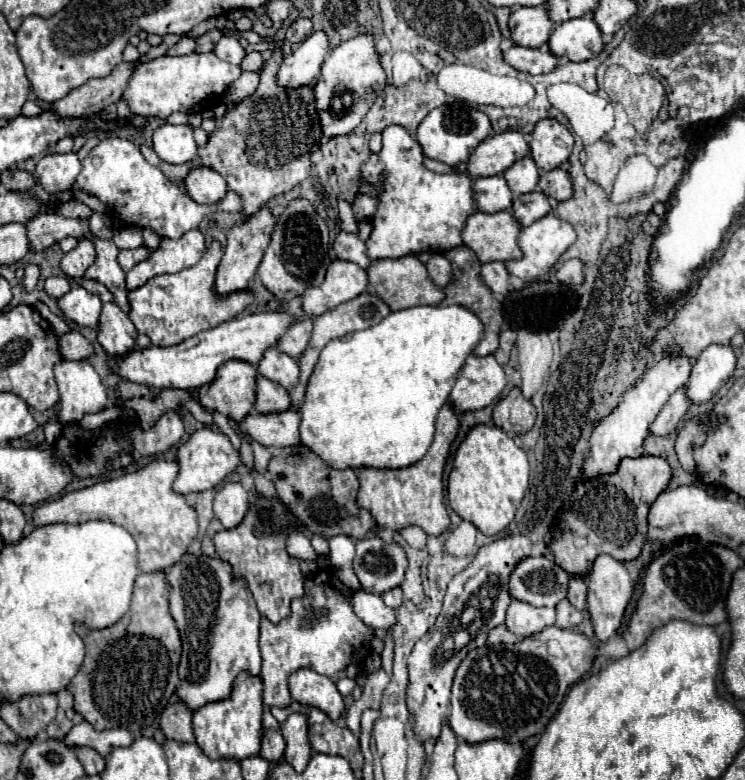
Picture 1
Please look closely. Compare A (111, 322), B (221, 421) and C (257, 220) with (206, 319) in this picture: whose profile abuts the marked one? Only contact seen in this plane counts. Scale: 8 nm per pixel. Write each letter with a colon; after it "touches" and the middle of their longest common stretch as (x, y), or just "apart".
A: touches (132, 322)
B: apart
C: touches (214, 281)

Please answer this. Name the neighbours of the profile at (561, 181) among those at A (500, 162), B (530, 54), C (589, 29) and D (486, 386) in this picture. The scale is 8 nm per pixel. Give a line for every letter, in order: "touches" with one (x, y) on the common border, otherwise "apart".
A: apart
B: apart
C: apart
D: apart

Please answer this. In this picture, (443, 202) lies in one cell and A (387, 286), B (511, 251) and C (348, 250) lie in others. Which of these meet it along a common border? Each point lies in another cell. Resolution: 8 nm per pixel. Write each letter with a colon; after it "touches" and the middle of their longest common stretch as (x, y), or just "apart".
A: touches (394, 257)
B: touches (464, 225)
C: touches (367, 252)

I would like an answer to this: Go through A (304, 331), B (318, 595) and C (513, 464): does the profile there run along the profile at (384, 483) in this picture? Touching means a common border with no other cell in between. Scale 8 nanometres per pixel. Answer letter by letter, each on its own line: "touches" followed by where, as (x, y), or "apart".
A: apart
B: apart
C: touches (445, 498)

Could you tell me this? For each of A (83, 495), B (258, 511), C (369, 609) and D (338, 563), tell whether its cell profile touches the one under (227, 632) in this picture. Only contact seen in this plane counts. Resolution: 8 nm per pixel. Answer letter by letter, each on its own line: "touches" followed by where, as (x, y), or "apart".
A: touches (176, 561)
B: touches (239, 580)
C: apart
D: apart

